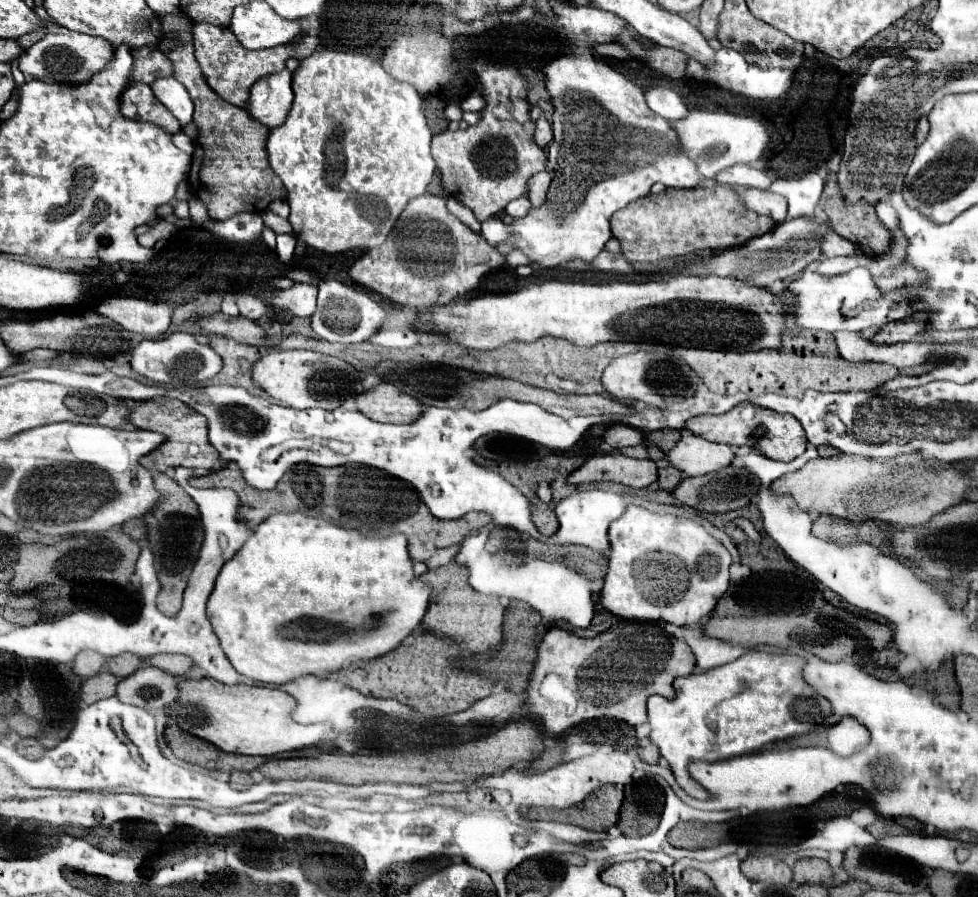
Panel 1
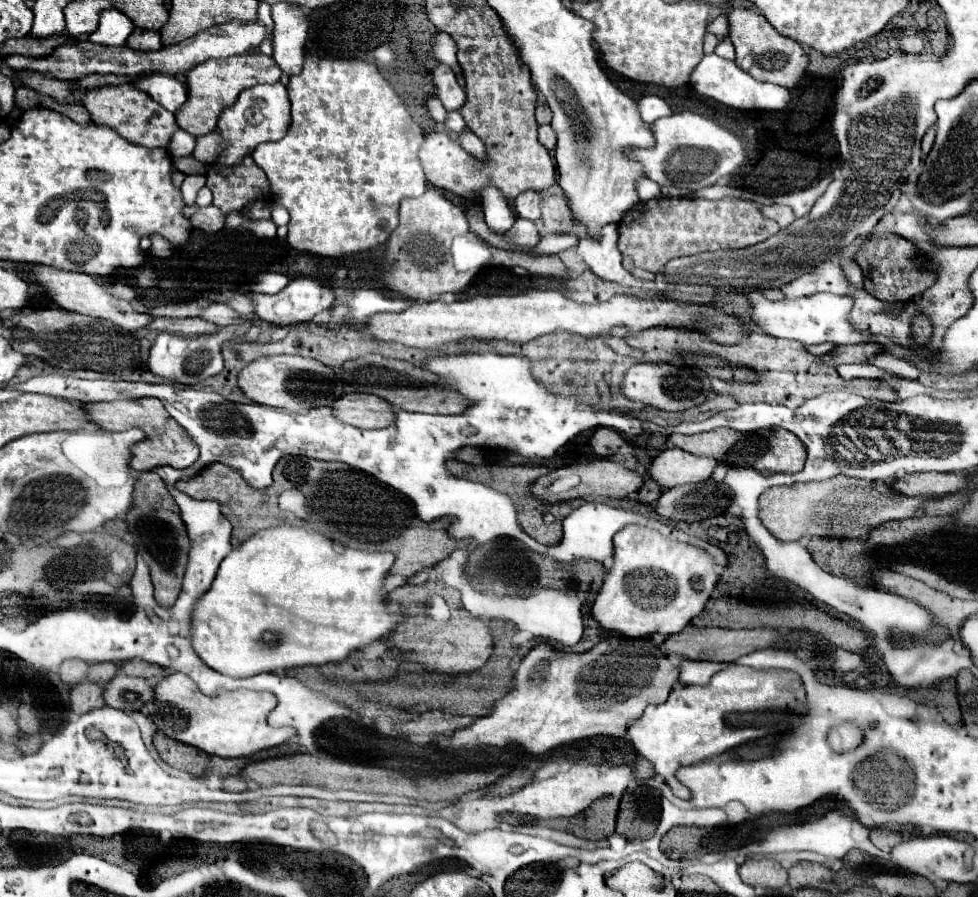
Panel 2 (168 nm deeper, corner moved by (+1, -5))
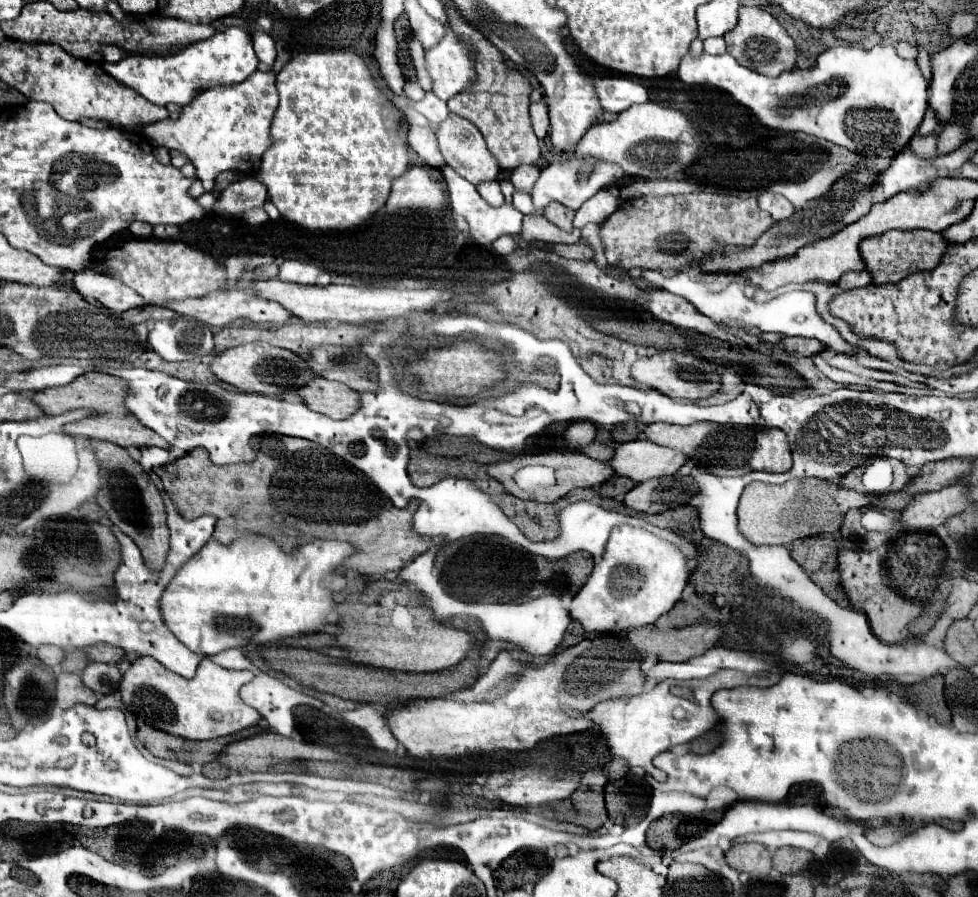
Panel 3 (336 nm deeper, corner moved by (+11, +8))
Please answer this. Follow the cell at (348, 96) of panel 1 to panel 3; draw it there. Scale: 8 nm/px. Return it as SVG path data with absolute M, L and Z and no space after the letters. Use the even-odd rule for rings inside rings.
M347 49L299 53L277 73L279 107L271 123L271 147L263 153L257 181L269 191L281 217L309 231L347 231L385 207L393 179L409 163L405 115L375 85L365 61Z

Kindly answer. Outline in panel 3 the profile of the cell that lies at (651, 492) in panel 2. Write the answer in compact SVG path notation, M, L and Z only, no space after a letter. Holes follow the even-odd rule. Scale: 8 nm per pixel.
M615 475L611 481L607 481L607 483L601 485L601 495L621 501L627 495L627 491L631 491L633 487L635 487L635 483L631 483L629 479L623 479L623 477Z

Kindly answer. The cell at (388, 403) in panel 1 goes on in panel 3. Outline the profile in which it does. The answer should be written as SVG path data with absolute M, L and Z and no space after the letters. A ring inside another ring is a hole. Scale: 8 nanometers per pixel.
M315 377L311 383L303 385L299 395L313 411L331 419L347 419L359 409L359 391L323 377Z

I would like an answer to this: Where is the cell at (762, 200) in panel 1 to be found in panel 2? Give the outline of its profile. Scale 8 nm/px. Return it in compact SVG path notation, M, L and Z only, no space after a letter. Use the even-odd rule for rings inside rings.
M779 204L763 206L763 208L761 208L761 212L763 212L767 218L775 220L781 228L787 228L787 226L795 220L795 214L793 214L793 210L791 210L789 206L779 206Z

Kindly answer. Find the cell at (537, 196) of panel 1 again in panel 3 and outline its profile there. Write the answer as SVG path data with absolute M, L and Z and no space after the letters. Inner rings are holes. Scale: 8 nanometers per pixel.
M549 203L545 209L543 209L543 217L547 221L551 221L553 225L557 225L559 229L565 229L565 231L571 231L573 225L573 217L575 217L575 211L559 205L559 203Z

